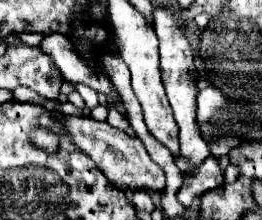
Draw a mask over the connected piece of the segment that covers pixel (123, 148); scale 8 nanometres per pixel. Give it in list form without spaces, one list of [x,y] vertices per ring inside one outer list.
[[[58,108],[52,110],[52,116],[72,136],[74,144],[94,160],[94,164],[100,168],[100,172],[104,172],[104,176],[108,176],[108,180],[112,180],[112,184],[116,184],[116,188],[132,188],[132,190],[148,188],[154,192],[164,190],[164,186],[166,186],[164,170],[148,156],[140,138],[132,138],[126,132],[112,128],[108,122],[96,122],[88,116],[68,116],[68,114],[60,112]]]

